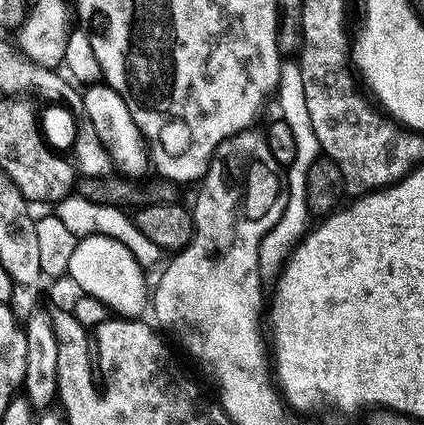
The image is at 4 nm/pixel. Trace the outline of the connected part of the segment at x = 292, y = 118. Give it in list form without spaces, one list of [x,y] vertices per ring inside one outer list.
[[[283,61],[276,91],[277,98],[278,114],[282,120],[287,122],[288,127],[292,130],[292,137],[296,140],[296,158],[288,166],[286,207],[280,216],[280,220],[274,226],[273,233],[275,235],[279,234],[282,238],[287,238],[290,244],[297,244],[306,237],[308,227],[312,222],[312,215],[306,206],[306,177],[308,176],[308,168],[312,168],[312,164],[320,157],[316,132],[312,132],[312,119],[308,117],[308,103],[306,103],[304,97],[304,76],[300,76],[297,61]]]

